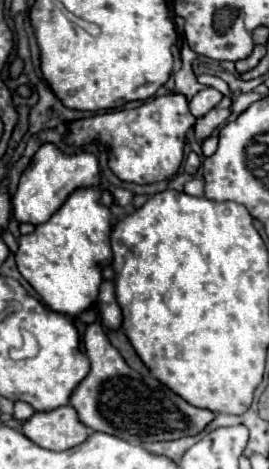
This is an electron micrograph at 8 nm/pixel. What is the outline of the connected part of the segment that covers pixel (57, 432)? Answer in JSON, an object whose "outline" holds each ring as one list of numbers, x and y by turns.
{"outline":[[68,404,50,412,34,412,34,416,22,422,22,434,42,448,68,450,76,444,82,444,90,430,78,422,78,416]]}

